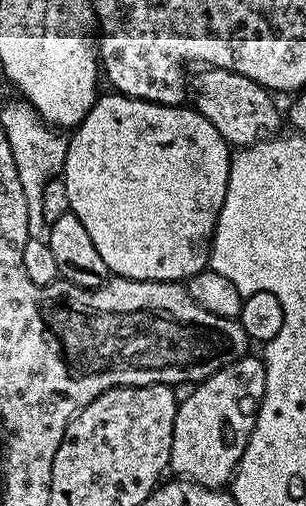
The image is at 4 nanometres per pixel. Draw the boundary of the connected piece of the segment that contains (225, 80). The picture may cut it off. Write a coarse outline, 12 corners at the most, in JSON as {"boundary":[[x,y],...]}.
{"boundary":[[200,67],[193,107],[229,146],[284,127],[276,97],[245,74]]}

